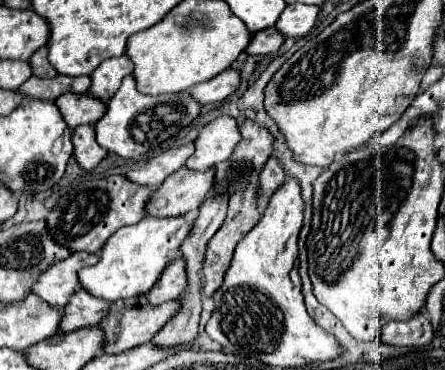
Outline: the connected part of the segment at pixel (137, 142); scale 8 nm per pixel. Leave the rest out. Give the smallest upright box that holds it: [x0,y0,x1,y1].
[94,76,200,158]

